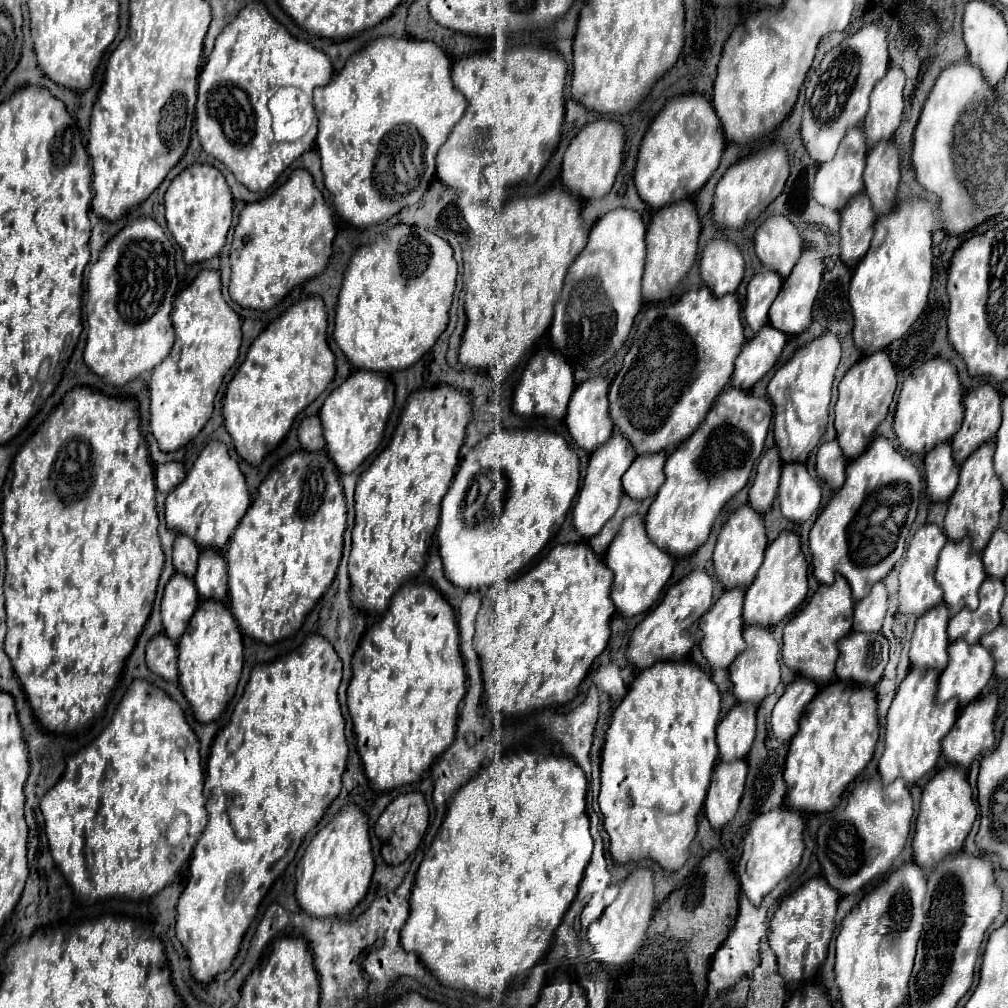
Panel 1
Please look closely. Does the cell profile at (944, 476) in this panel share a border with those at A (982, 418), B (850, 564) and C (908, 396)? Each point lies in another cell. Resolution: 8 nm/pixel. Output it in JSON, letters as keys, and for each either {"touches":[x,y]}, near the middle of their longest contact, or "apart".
{"A":{"touches":[953,456]},"B":{"touches":[923,481]},"C":{"touches":[935,446]}}

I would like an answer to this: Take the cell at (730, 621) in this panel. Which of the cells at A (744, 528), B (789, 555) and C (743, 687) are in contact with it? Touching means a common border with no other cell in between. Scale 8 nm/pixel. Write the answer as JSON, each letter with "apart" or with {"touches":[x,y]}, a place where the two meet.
{"A":{"touches":[735,587]},"B":{"touches":[742,608]},"C":{"touches":[742,649]}}

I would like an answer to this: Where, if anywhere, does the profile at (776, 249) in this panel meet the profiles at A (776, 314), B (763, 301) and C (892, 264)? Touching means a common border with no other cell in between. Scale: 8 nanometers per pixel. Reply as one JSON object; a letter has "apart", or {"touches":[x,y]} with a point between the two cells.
{"A":{"touches":[793,266]},"B":{"touches":[774,271]},"C":"apart"}

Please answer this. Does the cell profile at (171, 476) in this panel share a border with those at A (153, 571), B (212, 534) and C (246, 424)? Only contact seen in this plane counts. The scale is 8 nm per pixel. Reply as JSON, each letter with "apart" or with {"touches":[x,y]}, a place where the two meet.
{"A":{"touches":[154,478]},"B":{"touches":[181,482]},"C":"apart"}

